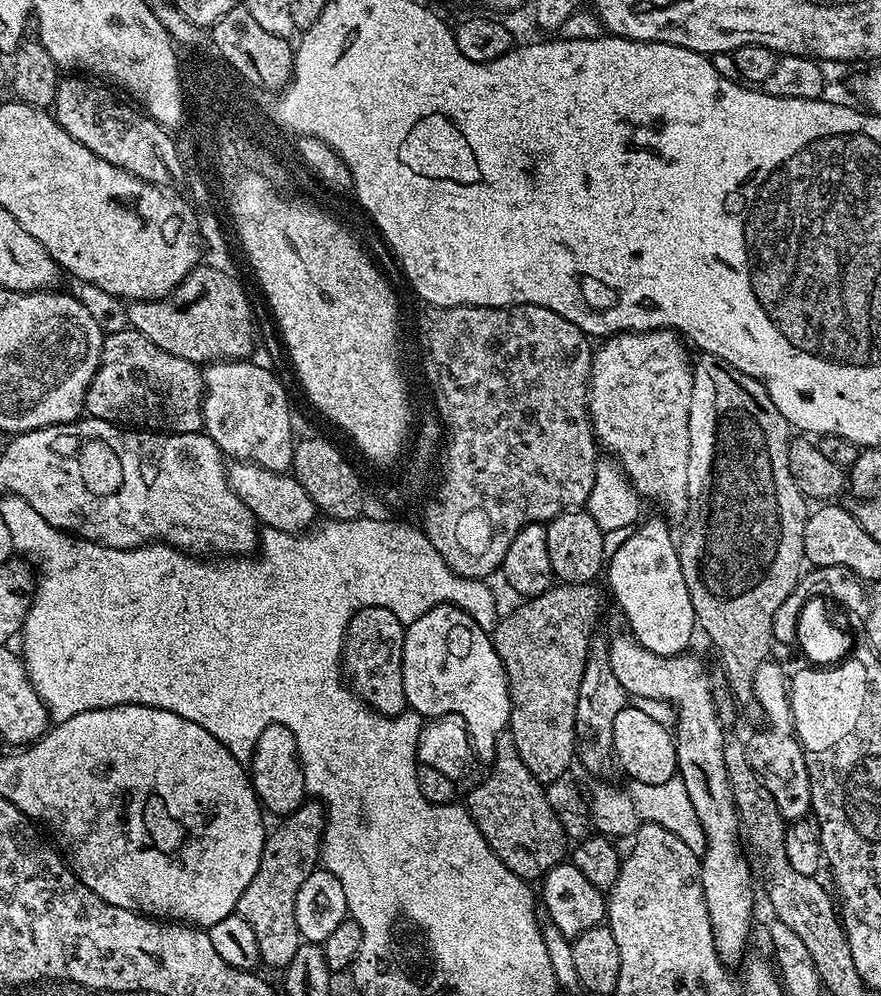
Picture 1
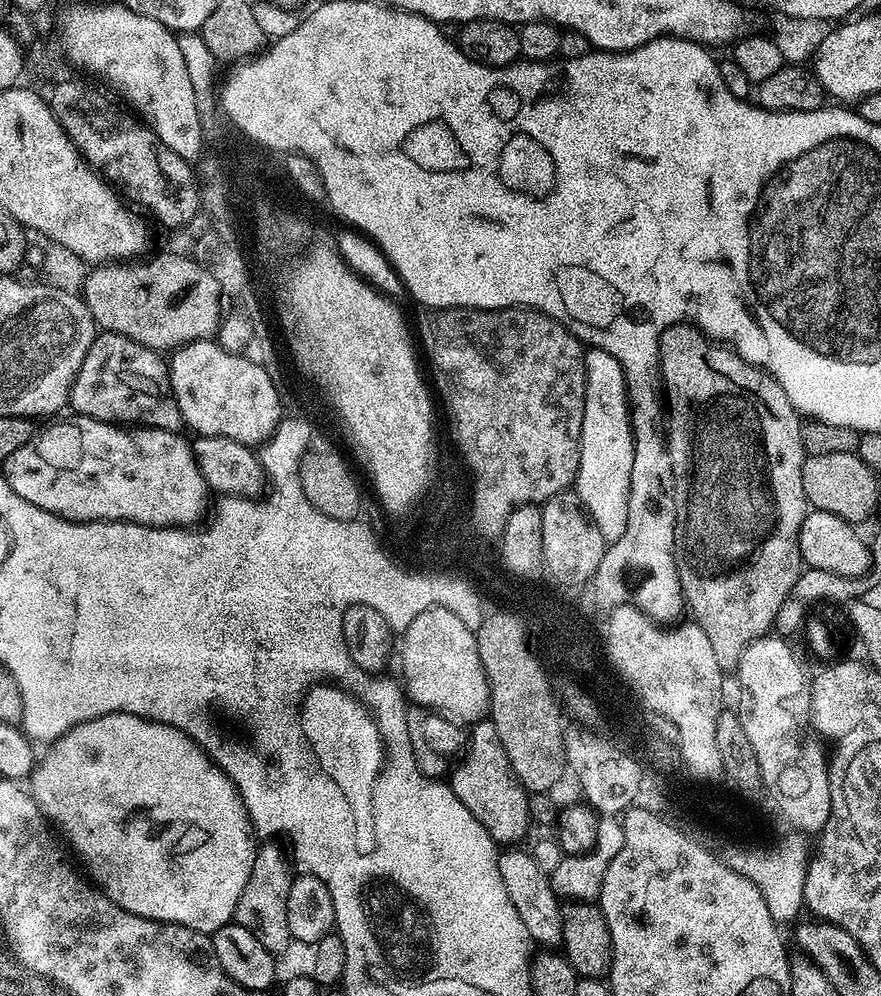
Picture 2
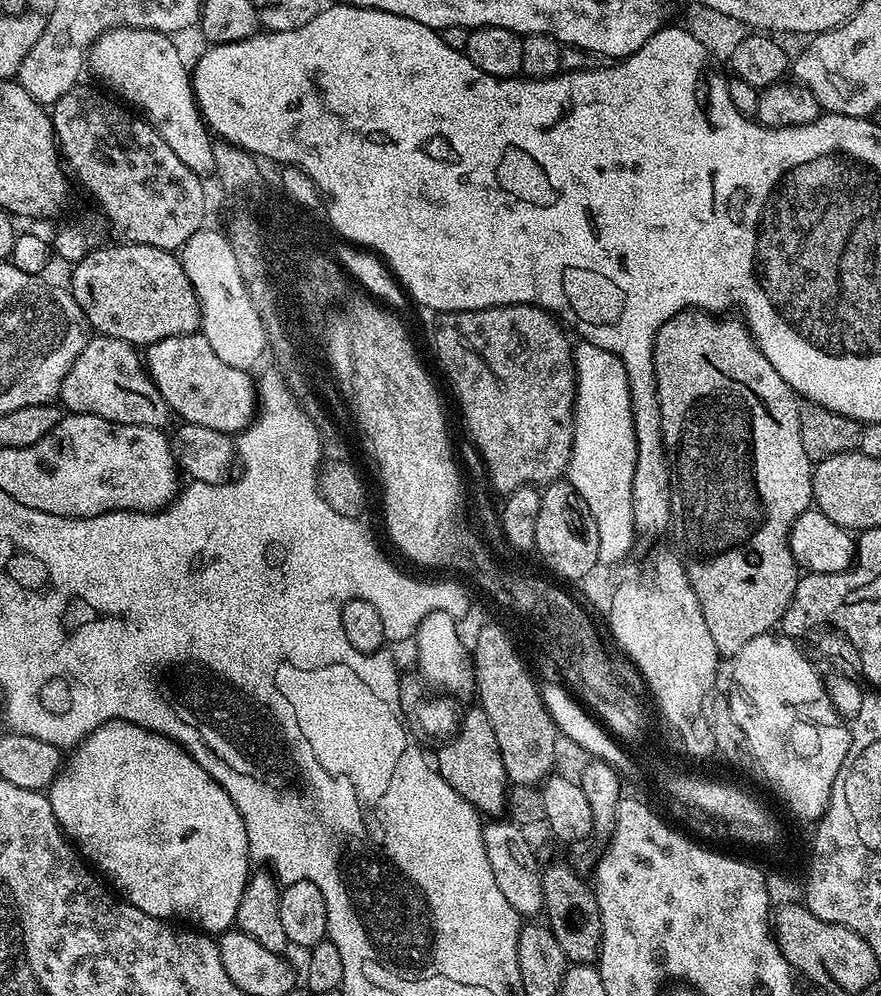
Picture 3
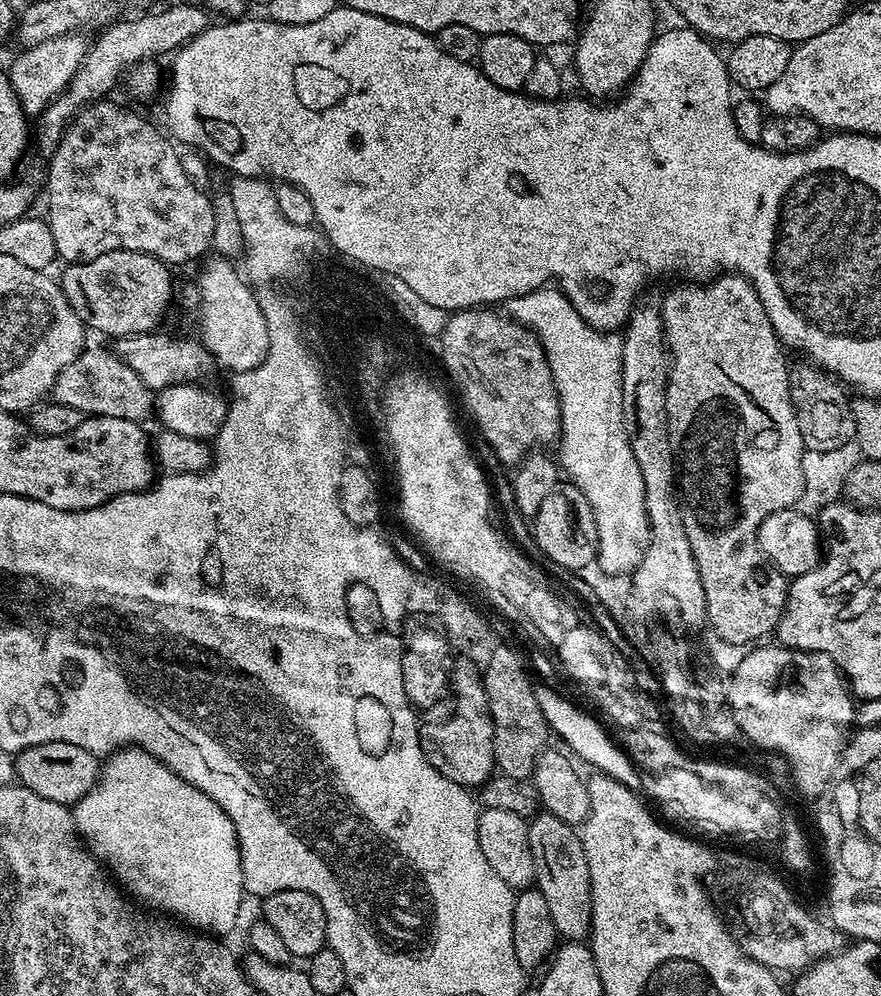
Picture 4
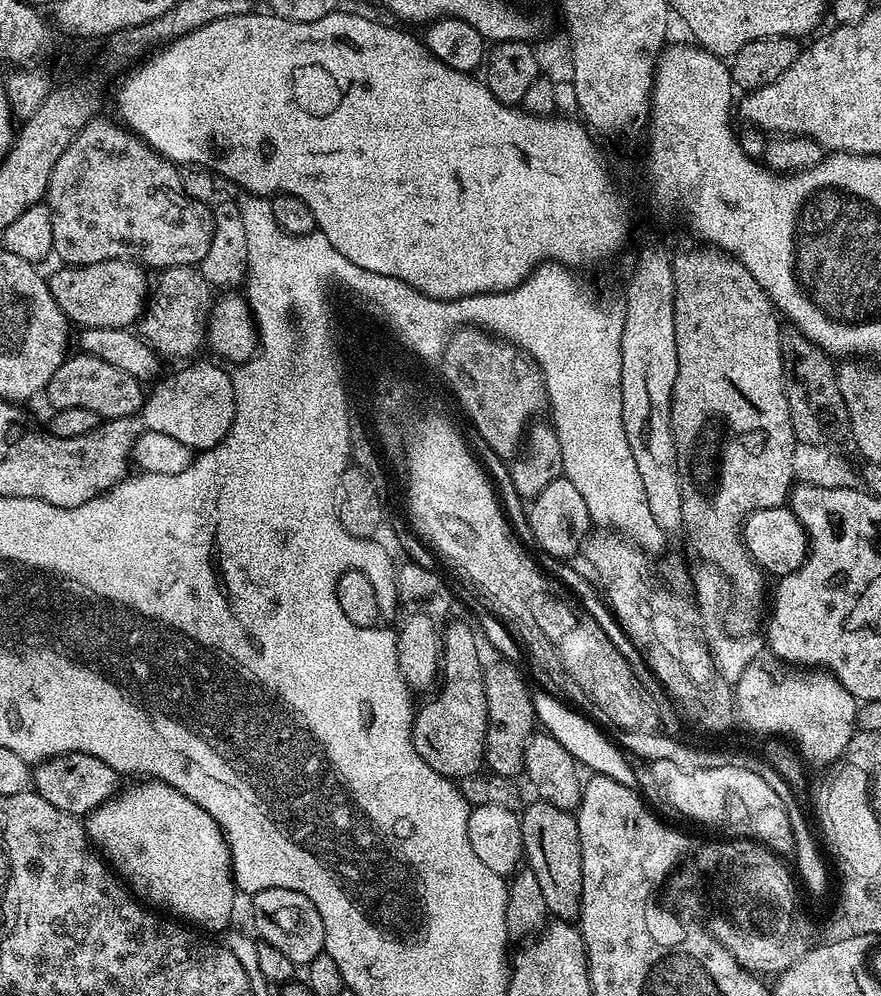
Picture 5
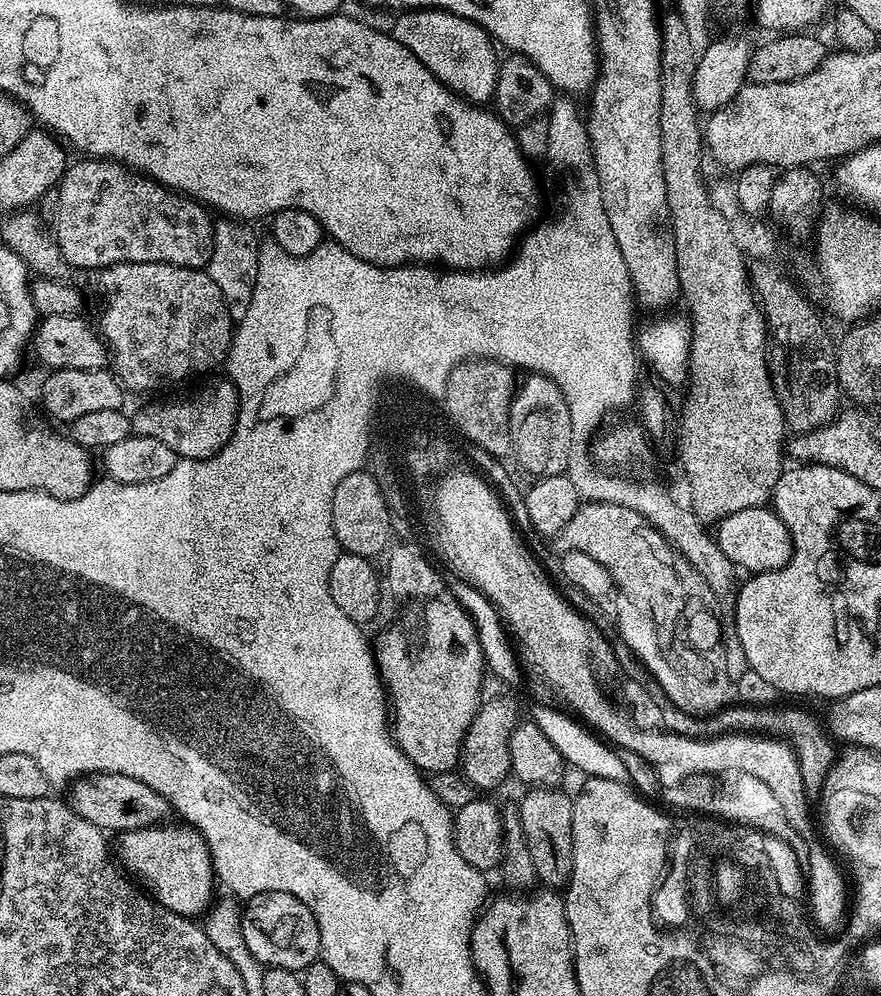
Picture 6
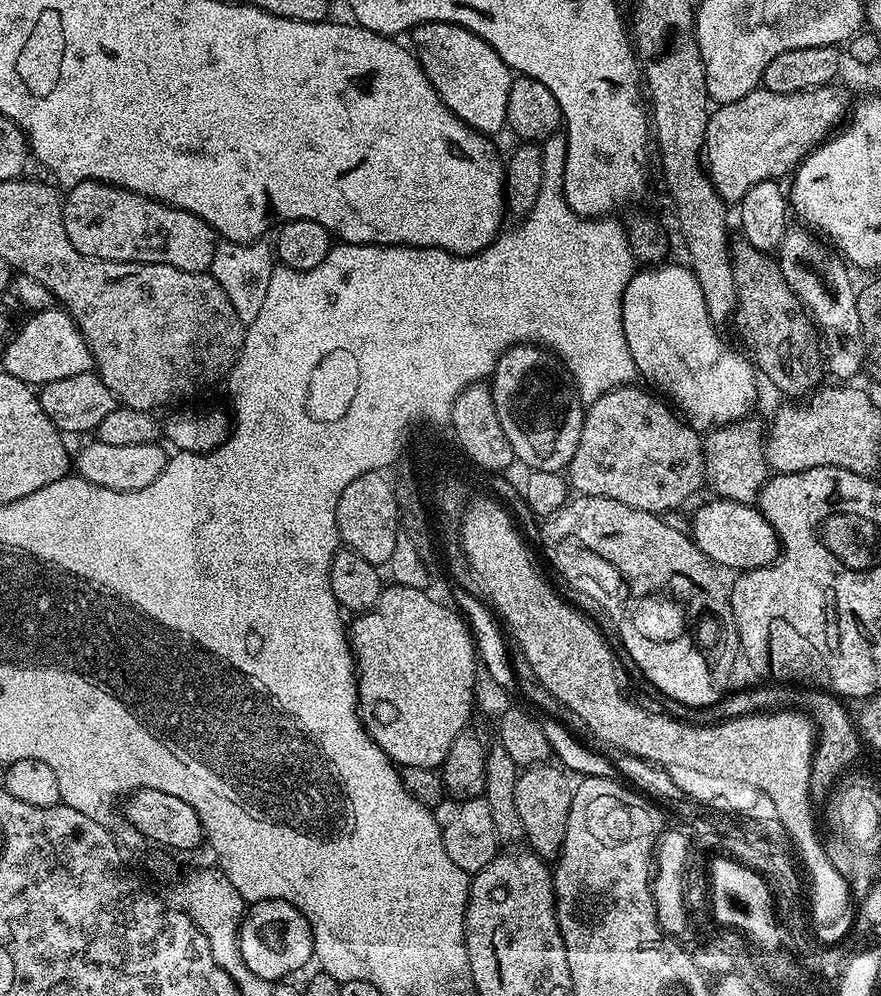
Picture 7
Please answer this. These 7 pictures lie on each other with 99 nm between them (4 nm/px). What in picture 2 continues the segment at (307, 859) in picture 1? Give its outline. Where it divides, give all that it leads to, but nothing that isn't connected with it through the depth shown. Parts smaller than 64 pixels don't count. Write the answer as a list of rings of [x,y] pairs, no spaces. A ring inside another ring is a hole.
[[[264,842],[257,847],[254,866],[250,866],[250,878],[246,878],[246,886],[238,897],[235,923],[246,926],[262,946],[273,954],[281,954],[293,943],[290,934],[290,922],[286,918],[286,898],[290,898],[290,886],[294,879],[294,868],[284,857],[282,849],[276,842]]]

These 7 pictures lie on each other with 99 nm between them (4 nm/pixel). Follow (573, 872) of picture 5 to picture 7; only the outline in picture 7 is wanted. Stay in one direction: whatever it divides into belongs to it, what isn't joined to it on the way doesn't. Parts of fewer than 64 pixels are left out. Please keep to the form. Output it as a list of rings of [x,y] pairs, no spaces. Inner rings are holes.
[[[545,762],[525,767],[517,775],[514,786],[514,803],[518,805],[518,815],[522,817],[524,840],[527,847],[545,862],[555,861],[564,845],[574,787],[573,781],[568,781],[569,773],[563,767],[551,768],[550,765]]]

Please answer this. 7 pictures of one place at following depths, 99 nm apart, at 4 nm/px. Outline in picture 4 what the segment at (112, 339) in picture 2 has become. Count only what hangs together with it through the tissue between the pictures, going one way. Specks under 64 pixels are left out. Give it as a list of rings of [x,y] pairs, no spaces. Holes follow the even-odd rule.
[[[85,347],[83,352],[58,374],[50,393],[51,399],[62,406],[74,406],[74,410],[88,416],[106,416],[110,420],[147,421],[147,416],[154,412],[154,392],[147,388],[130,370],[126,362],[117,358],[115,351],[108,348]]]

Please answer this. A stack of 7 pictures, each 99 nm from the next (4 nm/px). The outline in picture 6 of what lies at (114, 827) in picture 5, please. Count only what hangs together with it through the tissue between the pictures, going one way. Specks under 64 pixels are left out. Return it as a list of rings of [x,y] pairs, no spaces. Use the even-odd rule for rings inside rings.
[[[172,823],[121,832],[117,839],[120,841],[114,844],[114,852],[129,873],[140,875],[139,883],[154,894],[163,908],[169,908],[180,916],[200,918],[207,913],[214,900],[212,855],[208,853],[208,843],[195,828]]]

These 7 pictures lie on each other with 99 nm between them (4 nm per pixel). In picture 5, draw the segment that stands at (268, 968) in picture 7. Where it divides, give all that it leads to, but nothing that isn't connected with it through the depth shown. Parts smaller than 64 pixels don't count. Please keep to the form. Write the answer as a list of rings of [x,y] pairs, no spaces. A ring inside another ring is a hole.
[[[271,888],[251,893],[252,924],[256,927],[255,935],[274,950],[280,950],[297,966],[306,966],[314,958],[324,952],[324,927],[322,917],[306,894],[298,894],[298,890],[282,890]]]

